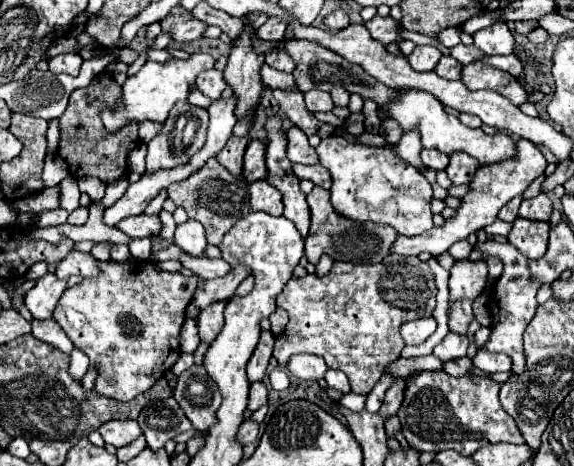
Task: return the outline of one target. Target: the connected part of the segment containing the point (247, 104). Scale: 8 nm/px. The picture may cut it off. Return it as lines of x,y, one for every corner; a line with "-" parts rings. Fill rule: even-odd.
244,19
244,31
234,41
228,57
228,65
224,69
224,79
234,89
234,95
238,99
236,105
238,119
242,119
258,103
262,93
260,67
264,65
264,55
258,55
254,51
252,33
256,35
252,21

